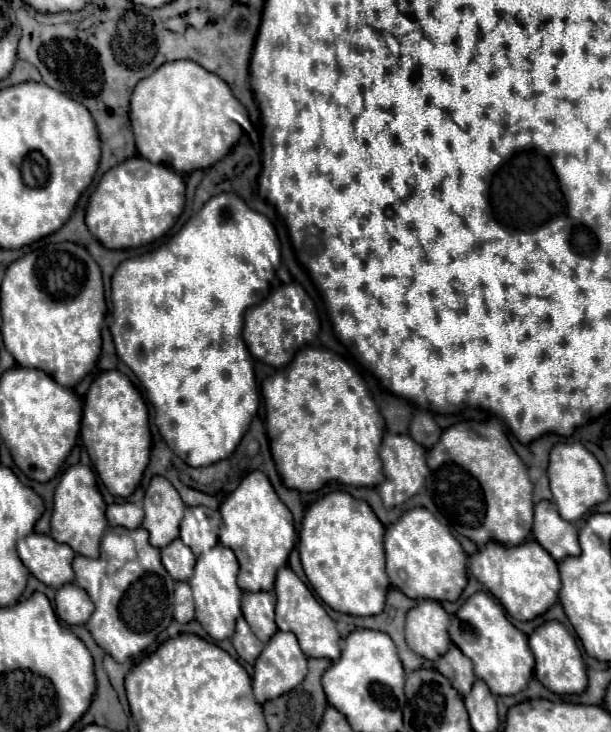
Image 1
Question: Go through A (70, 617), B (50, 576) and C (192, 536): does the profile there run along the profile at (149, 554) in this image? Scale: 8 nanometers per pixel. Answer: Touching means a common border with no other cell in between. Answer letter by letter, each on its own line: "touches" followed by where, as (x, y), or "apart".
A: touches (89, 597)
B: touches (72, 568)
C: apart

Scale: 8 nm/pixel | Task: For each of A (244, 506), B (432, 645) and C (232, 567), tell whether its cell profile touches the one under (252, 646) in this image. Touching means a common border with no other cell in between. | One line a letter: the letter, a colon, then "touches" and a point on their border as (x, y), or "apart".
A: apart
B: apart
C: touches (235, 627)

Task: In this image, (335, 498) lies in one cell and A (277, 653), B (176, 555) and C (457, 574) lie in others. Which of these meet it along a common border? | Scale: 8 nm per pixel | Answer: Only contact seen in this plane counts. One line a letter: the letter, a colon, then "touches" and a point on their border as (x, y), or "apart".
A: apart
B: apart
C: touches (385, 557)

